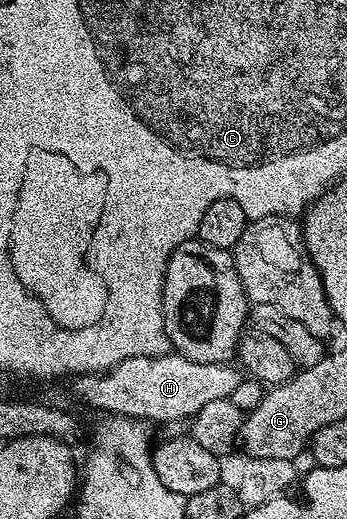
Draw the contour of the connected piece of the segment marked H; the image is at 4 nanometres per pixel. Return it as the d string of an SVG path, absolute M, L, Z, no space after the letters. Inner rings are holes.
M175 351L161 357L132 357L123 359L103 373L86 373L72 382L73 393L93 409L114 417L132 417L138 421L181 421L215 399L230 398L243 380L242 374L232 364L195 363L180 357Z

